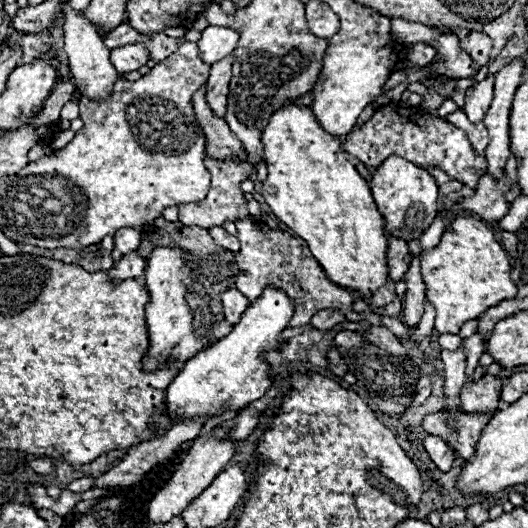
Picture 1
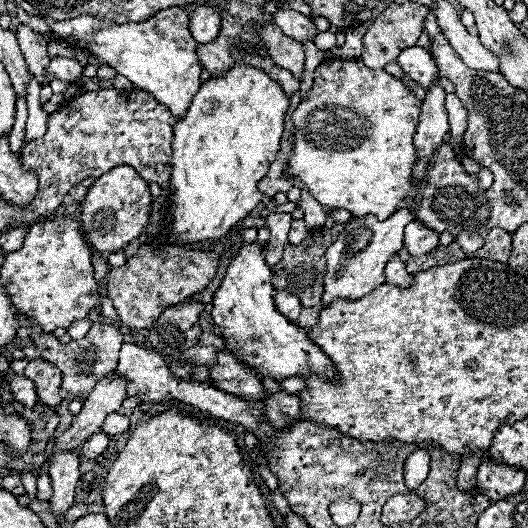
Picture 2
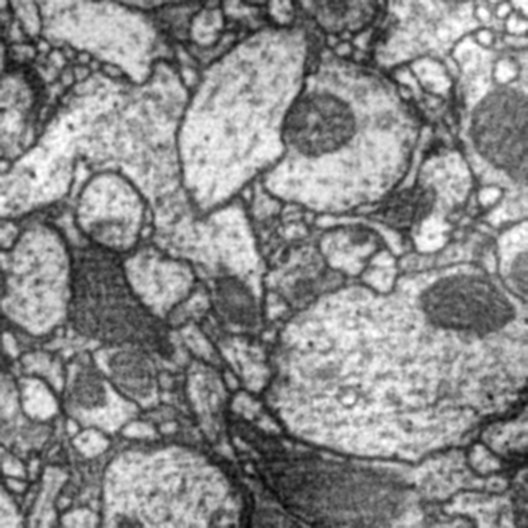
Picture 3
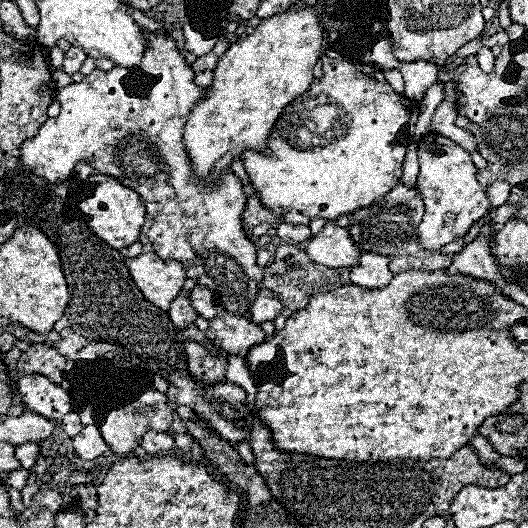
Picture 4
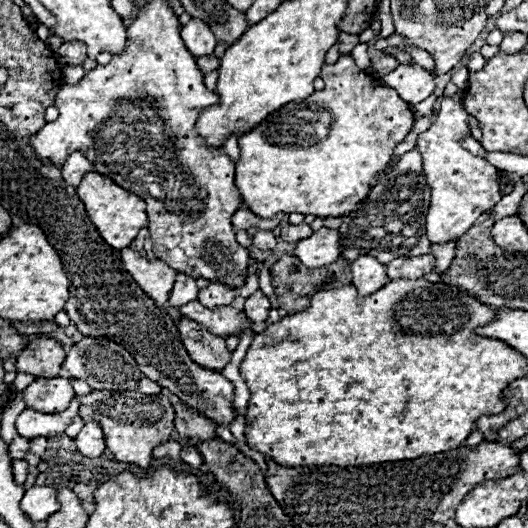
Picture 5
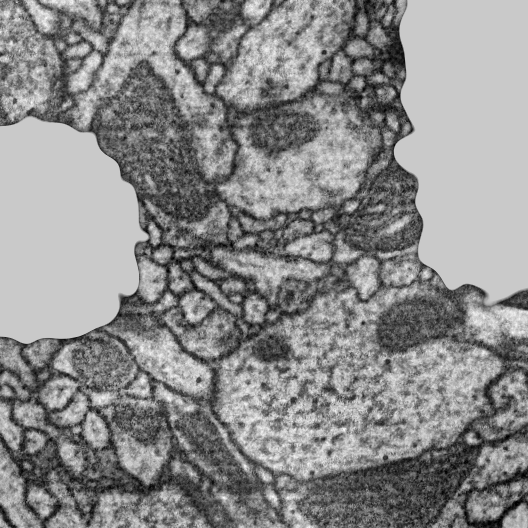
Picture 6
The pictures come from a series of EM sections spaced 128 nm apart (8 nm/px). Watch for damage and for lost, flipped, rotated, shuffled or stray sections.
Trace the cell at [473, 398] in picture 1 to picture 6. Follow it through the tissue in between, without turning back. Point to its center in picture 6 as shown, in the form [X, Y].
[38, 349]

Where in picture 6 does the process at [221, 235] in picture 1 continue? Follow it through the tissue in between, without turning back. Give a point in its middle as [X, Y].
[299, 228]

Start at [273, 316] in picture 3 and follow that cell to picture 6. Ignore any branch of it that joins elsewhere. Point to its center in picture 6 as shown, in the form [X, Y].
[255, 308]

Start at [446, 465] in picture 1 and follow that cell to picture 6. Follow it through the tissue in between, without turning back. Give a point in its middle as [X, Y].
[96, 433]

